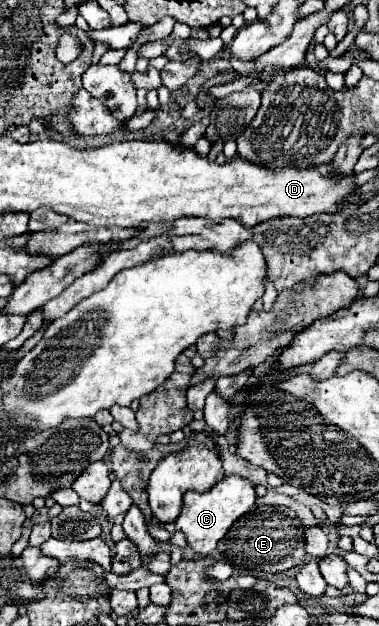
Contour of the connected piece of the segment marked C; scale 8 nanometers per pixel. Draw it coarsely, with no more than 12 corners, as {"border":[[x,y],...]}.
{"border":[[225,477],[187,491],[175,521],[189,547],[211,555],[255,505],[253,483]]}

